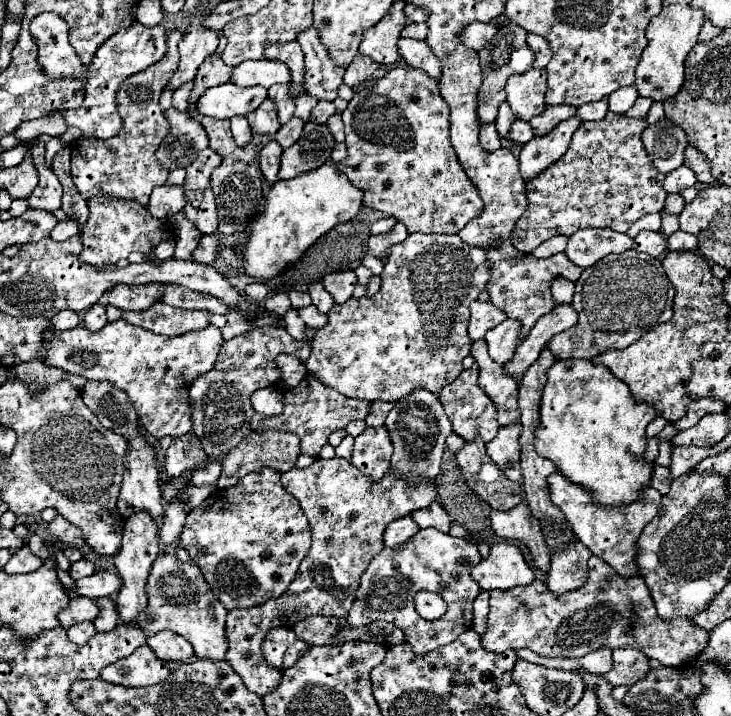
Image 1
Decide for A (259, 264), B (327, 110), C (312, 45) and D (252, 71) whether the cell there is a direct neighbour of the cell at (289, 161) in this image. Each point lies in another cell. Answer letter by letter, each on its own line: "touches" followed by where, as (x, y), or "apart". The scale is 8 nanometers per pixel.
A: touches (305, 172)
B: touches (317, 123)
C: apart
D: apart

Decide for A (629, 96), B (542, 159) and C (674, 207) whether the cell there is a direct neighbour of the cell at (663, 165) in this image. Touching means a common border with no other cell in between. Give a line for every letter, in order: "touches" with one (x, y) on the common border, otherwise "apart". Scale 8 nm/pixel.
A: apart
B: apart
C: apart

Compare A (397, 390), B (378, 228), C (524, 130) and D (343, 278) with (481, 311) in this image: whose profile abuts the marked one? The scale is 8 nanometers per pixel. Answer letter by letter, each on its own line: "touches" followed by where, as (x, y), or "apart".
A: touches (468, 320)
B: apart
C: apart
D: apart

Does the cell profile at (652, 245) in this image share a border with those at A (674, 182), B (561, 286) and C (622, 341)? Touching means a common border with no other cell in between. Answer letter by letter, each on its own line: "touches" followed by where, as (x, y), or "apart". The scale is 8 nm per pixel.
A: apart
B: apart
C: touches (645, 253)

